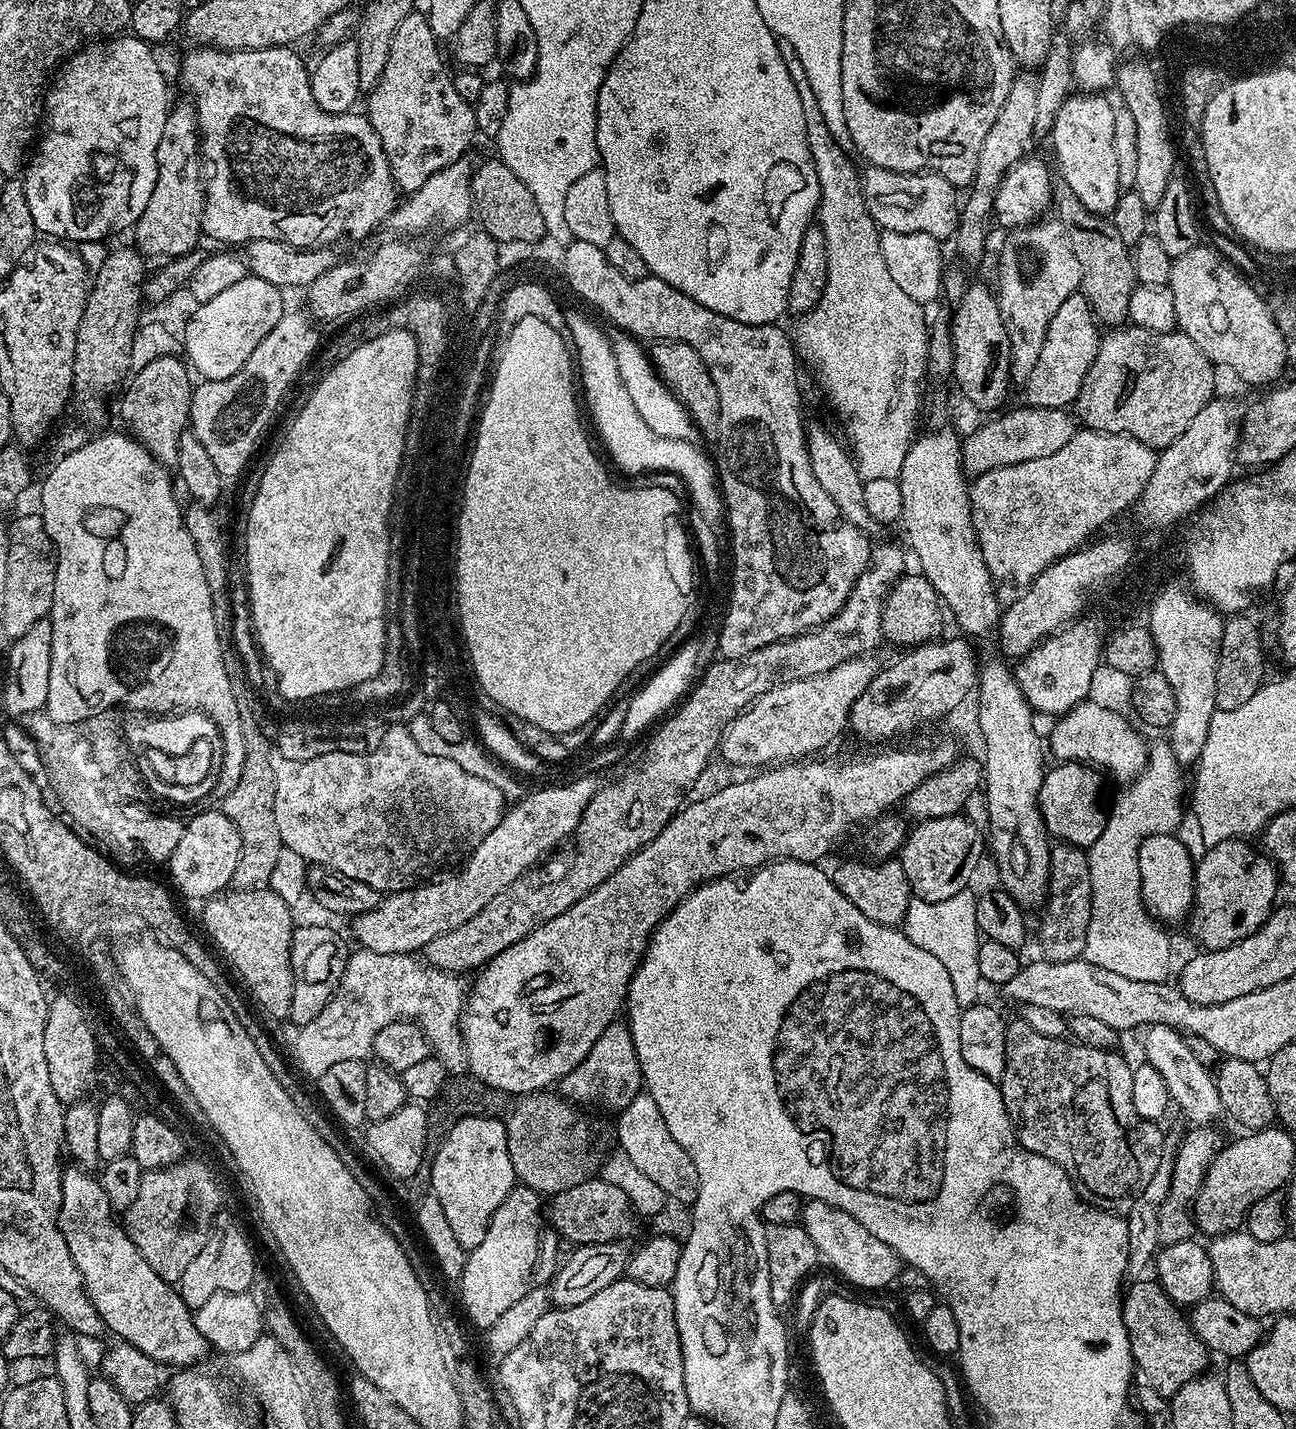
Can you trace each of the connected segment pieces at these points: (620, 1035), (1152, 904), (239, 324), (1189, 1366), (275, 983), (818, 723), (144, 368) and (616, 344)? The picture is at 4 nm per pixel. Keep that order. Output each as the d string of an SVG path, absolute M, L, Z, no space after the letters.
M614 1022L605 1030L602 1038L594 1042L590 1054L586 1054L579 1066L570 1070L570 1074L566 1074L560 1081L558 1092L565 1100L585 1109L605 1108L612 1114L618 1114L623 1108L630 1106L636 1096L641 1095L643 1083L640 1063L627 1023Z
M1179 835L1148 836L1140 847L1140 889L1148 913L1157 922L1180 920L1191 913L1194 883L1194 856L1179 840Z
M249 274L242 282L229 286L223 294L210 298L210 302L196 304L196 313L188 320L187 359L191 367L195 371L197 368L206 380L225 380L230 374L238 374L246 358L254 354L258 342L262 342L283 318L286 311L284 296L285 293L270 282Z
M1152 1278L1133 1279L1129 1290L1123 1293L1124 1325L1130 1338L1132 1363L1135 1371L1144 1375L1151 1391L1170 1398L1186 1382L1209 1371L1210 1353L1206 1345L1194 1334L1187 1315L1160 1288Z
M267 887L235 889L211 897L204 905L202 924L217 948L224 954L223 959L232 963L242 983L248 987L247 995L256 999L256 1004L268 1016L287 1021L290 1017L290 998L294 998L294 974L290 962L290 946L293 930L291 905Z
M871 655L855 656L834 666L834 670L826 670L826 674L814 674L814 678L798 678L798 682L786 682L781 688L762 694L743 712L738 713L734 722L730 722L730 726L724 731L724 737L720 739L719 755L724 755L728 764L755 769L757 766L772 766L777 762L796 762L801 758L812 758L823 753L820 751L840 731L848 728L849 710L876 677L878 664L872 659Z
M179 355L154 358L154 362L141 364L131 373L120 400L123 427L160 464L176 466L180 462L180 439L190 424L190 406L194 380L188 377L190 368Z
M623 330L613 331L610 339L614 350L614 362L618 362L618 375L622 378L622 386L626 386L626 394L630 394L630 399L634 402L642 422L646 422L646 426L650 426L650 430L654 430L654 434L662 434L666 438L674 438L678 442L699 445L702 437L698 426L688 417L687 410L680 405L678 398L674 398L674 394L670 394L670 390L664 385L662 378L658 378L645 345L635 336L630 336Z

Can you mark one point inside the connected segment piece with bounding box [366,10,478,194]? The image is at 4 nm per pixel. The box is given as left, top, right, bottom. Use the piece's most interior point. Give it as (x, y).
(424, 125)

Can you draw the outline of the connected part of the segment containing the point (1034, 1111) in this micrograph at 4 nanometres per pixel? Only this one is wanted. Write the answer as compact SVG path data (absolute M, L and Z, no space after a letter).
M1009 1023L1006 1030L1006 1070L998 1082L998 1087L1002 1094L1002 1102L1006 1106L1006 1114L1016 1132L1016 1141L1026 1150L1030 1150L1034 1154L1038 1154L1058 1165L1072 1179L1072 1184L1076 1187L1077 1192L1085 1198L1091 1198L1090 1203L1095 1208L1105 1208L1107 1212L1117 1214L1128 1213L1134 1204L1134 1200L1138 1198L1138 1194L1146 1188L1147 1182L1153 1177L1160 1160L1163 1160L1166 1156L1164 1132L1160 1129L1161 1125L1151 1120L1144 1120L1138 1114L1138 1110L1134 1110L1134 1098L1132 1097L1132 1091L1134 1090L1134 1082L1132 1081L1133 1065L1131 1063L1127 1064L1119 1056L1119 1051L1094 1050L1090 1046L1082 1046L1079 1042L1073 1042L1068 1038L1046 1038L1046 1034L1038 1034L1038 1030L1034 1030L1029 1024L1015 1023Z

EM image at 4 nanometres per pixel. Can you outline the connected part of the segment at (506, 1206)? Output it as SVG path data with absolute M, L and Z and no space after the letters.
M523 1186L513 1188L506 1202L494 1210L494 1218L486 1230L486 1238L482 1238L482 1246L468 1252L458 1287L465 1314L480 1330L494 1326L509 1306L526 1298L530 1290L545 1287L556 1275L558 1237L545 1213L544 1216L540 1213L540 1203L542 1197L539 1192Z

